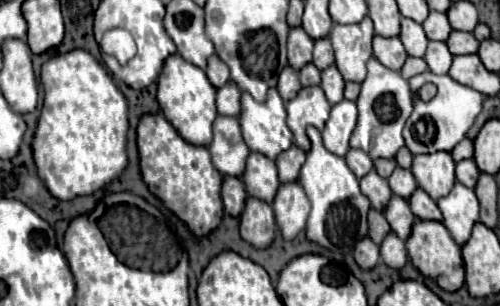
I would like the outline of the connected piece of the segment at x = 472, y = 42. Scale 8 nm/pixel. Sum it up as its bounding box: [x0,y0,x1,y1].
[445,30,479,54]

